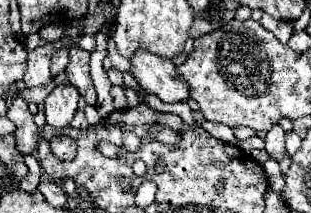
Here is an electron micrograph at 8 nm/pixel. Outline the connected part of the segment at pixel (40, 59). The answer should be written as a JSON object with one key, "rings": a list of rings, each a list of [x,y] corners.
{"rings":[[[59,43],[53,47],[53,49],[45,49],[45,47],[37,47],[33,51],[29,51],[29,67],[27,67],[27,73],[23,77],[25,85],[27,87],[41,87],[41,85],[47,85],[51,83],[51,71],[49,71],[49,65],[51,65],[51,55],[53,51],[61,47]]]}

